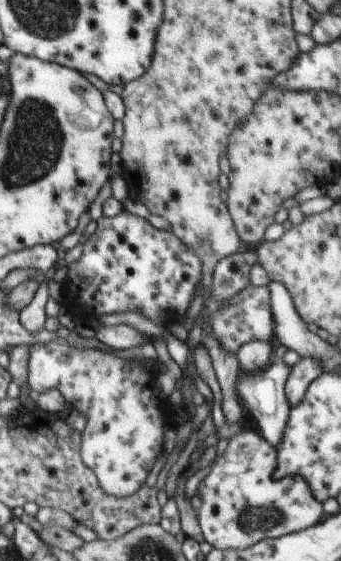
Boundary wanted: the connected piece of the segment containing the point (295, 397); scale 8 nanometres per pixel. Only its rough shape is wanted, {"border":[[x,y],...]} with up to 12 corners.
{"border":[[301,356],[285,382],[290,406],[323,373],[317,358]]}

